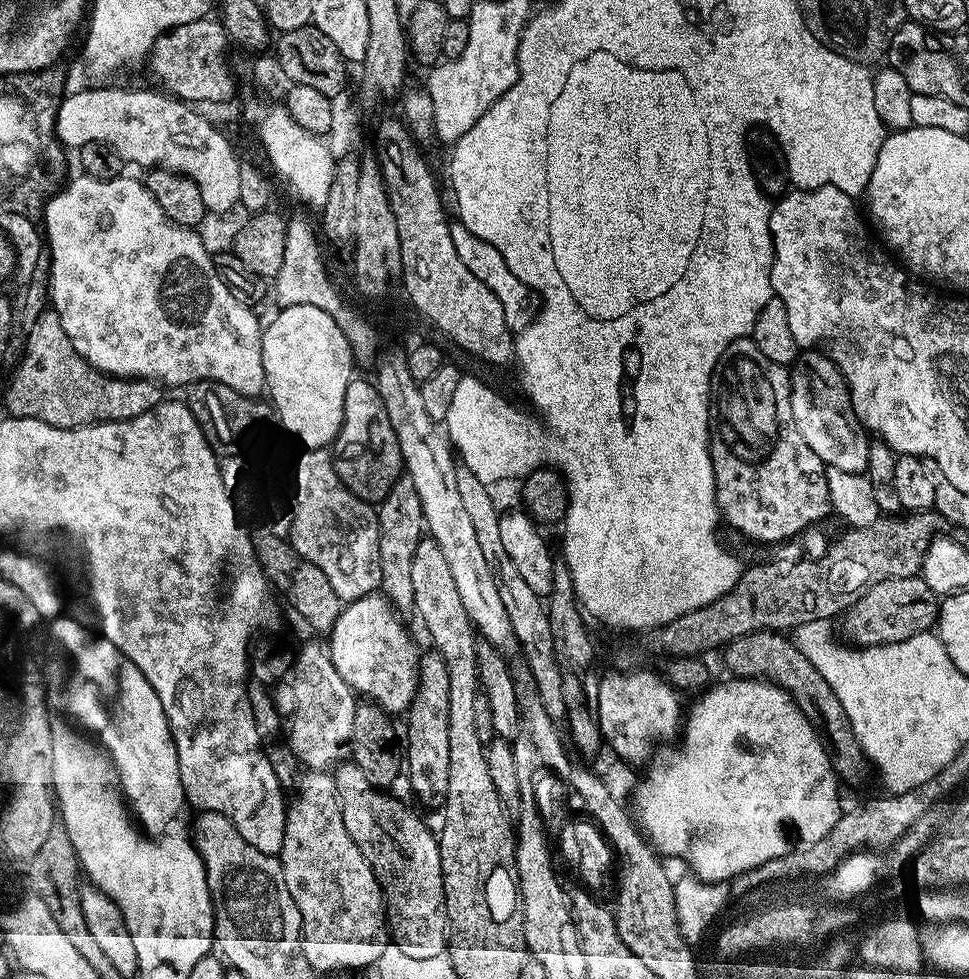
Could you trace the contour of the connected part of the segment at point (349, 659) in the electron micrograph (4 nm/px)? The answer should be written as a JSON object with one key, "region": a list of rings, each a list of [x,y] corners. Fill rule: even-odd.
{"region":[[[384,595],[363,596],[341,607],[340,617],[326,640],[334,670],[338,670],[353,692],[368,692],[367,699],[389,714],[407,713],[416,693],[420,669],[421,653],[416,652],[411,634],[399,619],[403,620]]]}

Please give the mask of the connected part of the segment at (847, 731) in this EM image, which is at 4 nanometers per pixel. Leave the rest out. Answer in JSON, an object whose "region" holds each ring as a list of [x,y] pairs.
{"region":[[[755,632],[735,640],[723,649],[722,655],[728,663],[728,668],[733,677],[747,678],[750,680],[766,680],[775,684],[777,688],[785,688],[792,695],[793,702],[802,710],[824,742],[824,749],[836,771],[837,781],[848,784],[864,784],[868,780],[870,765],[860,743],[856,740],[854,730],[848,725],[846,710],[842,710],[842,702],[838,702],[834,690],[830,690],[826,678],[814,670],[814,665],[802,650],[787,635],[778,632]]]}

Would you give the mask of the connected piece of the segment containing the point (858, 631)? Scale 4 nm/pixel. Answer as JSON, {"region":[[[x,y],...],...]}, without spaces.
{"region":[[[923,575],[894,578],[870,586],[862,598],[843,613],[844,636],[849,645],[876,648],[880,644],[897,644],[914,634],[929,631],[938,619],[938,598],[924,581]]]}

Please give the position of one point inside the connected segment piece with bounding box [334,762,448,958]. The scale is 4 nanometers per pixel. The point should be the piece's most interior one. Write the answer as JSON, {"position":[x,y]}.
{"position":[405,855]}

